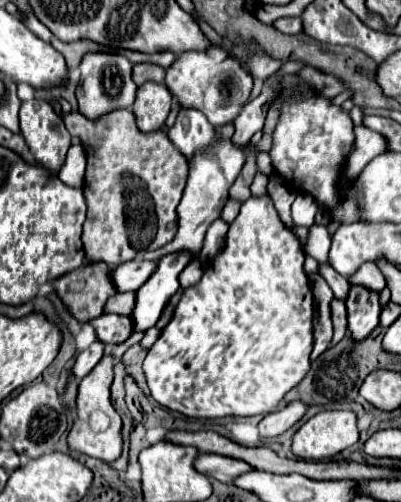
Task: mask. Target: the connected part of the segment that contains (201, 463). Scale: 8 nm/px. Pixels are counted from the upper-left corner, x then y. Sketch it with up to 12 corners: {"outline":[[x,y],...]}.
{"outline":[[213,453],[195,457],[195,469],[223,483],[251,471],[251,465]]}

